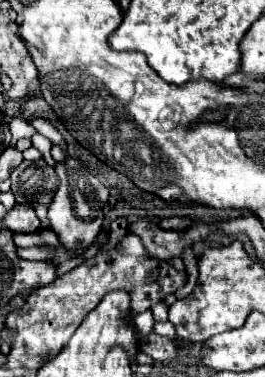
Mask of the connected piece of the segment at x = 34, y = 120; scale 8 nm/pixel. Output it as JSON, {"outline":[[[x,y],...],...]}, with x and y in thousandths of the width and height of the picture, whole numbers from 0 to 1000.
{"outline":[[[113,310],[106,326],[136,342],[136,353],[181,363],[181,369],[196,374],[196,385],[219,385],[219,390],[234,390],[242,406],[257,406],[257,401],[249,401],[249,374],[242,374],[242,363],[226,358],[226,347],[219,347],[181,316],[166,316],[166,310]]]}

